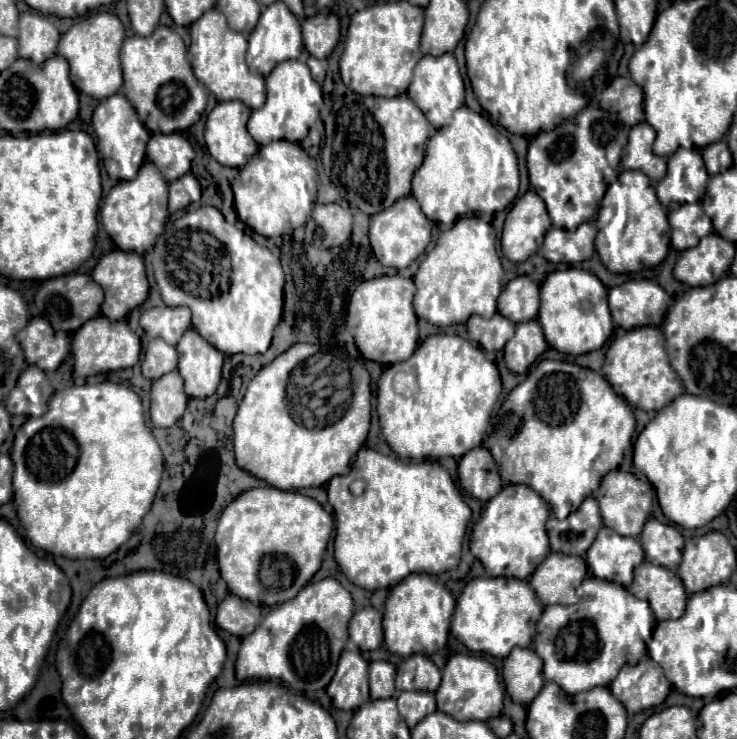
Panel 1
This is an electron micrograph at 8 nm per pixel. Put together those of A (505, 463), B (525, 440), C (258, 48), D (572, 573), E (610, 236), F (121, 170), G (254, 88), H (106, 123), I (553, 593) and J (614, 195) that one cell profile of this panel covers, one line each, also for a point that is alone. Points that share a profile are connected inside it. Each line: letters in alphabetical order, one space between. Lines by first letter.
A B
C
D I
E J
F H
G

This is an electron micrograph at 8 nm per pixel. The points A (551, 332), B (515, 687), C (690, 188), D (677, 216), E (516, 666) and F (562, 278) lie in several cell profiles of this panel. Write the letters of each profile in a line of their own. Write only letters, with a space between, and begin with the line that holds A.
A F
B E
C
D

